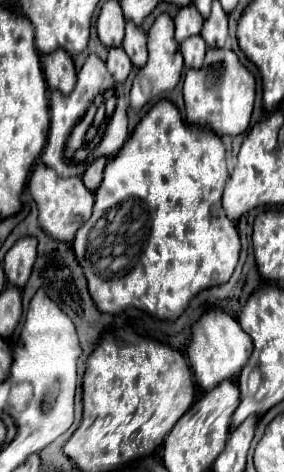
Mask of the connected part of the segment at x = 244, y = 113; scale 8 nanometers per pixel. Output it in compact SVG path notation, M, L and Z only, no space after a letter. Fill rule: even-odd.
M207 48L201 68L187 68L183 98L189 122L209 124L219 136L243 134L249 126L257 82L231 48Z

